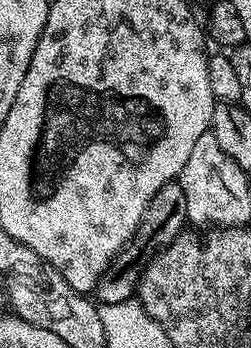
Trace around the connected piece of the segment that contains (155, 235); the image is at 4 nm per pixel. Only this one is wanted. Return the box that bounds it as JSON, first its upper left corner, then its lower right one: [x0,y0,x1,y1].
[96,181,187,305]

